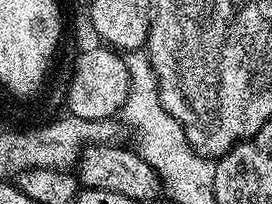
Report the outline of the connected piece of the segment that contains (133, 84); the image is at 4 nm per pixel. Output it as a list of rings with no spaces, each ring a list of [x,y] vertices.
[[[144,50],[129,52],[124,56],[126,70],[130,74],[130,90],[122,109],[122,117],[132,127],[136,135],[135,151],[139,152],[150,166],[156,168],[158,175],[164,172],[164,164],[204,164],[207,156],[200,155],[188,145],[184,127],[165,110],[160,101],[158,78],[148,61],[148,53]]]

